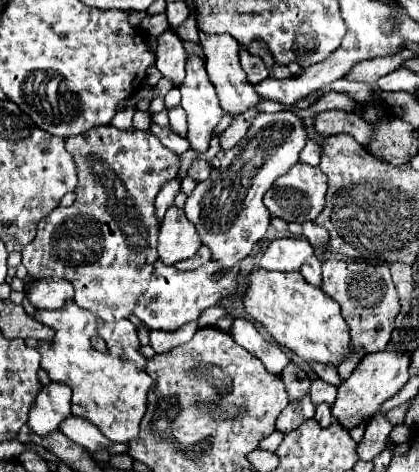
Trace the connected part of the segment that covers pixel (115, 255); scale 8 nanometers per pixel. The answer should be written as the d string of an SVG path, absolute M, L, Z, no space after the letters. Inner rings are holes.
M111 125L107 127L94 127L83 133L83 135L77 135L77 137L69 137L67 141L67 151L71 153L75 165L77 165L77 175L79 175L79 185L77 185L77 199L71 207L57 207L55 211L51 211L51 215L47 215L47 219L43 219L37 227L37 235L35 239L21 251L23 255L23 265L27 269L27 273L33 277L33 279L67 279L73 283L75 287L75 295L77 295L77 305L83 307L83 309L89 309L91 313L95 313L97 317L105 319L105 321L111 321L111 319L129 319L133 315L133 309L135 309L135 303L139 299L139 295L147 289L147 283L149 283L149 277L153 273L153 263L157 261L157 235L159 235L159 227L161 223L157 221L157 215L155 215L155 197L161 189L161 185L173 177L177 177L179 173L179 167L181 167L181 159L179 155L175 155L173 151L169 151L165 145L161 145L161 141L151 133L151 131L137 131L137 129L115 129Z

